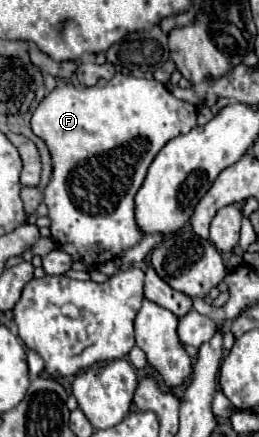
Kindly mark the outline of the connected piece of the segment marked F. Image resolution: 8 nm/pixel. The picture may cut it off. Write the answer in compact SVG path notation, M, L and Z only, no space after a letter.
M115 73L103 87L59 85L39 103L31 117L33 133L43 139L53 159L53 175L45 187L45 205L49 207L51 235L59 249L75 261L97 265L135 247L145 233L135 221L135 193L143 185L147 169L161 147L183 133L189 133L197 121L197 107L175 99L163 83L155 79L137 79Z

